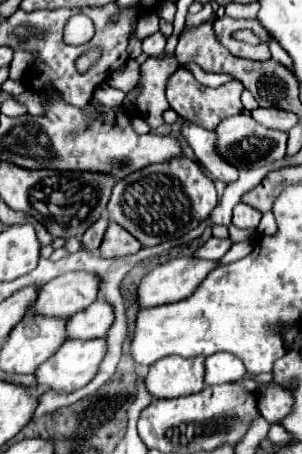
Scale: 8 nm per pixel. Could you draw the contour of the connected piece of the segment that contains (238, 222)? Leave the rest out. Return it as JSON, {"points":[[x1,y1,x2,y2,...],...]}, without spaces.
{"points":[[238,204,234,208,234,216,232,216,232,224,238,228,248,228,248,230,256,230,260,224,262,214,256,212,254,208,248,208,246,204]]}

